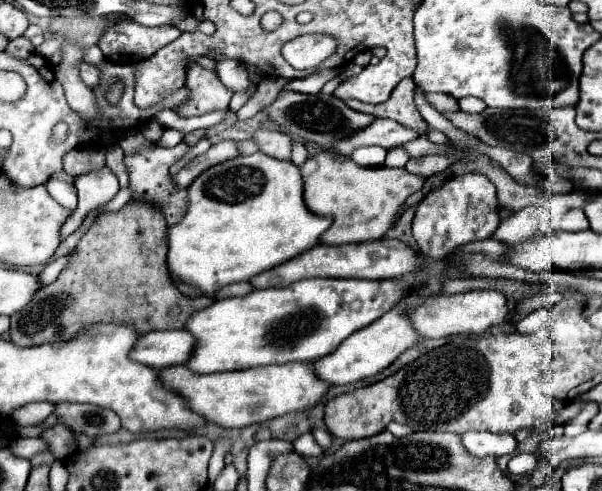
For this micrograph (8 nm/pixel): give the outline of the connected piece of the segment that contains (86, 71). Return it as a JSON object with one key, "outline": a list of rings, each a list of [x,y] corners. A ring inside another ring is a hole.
{"outline":[[[81,63],[79,67],[79,75],[81,75],[81,79],[89,85],[89,87],[93,87],[93,85],[97,85],[97,81],[99,81],[99,71],[93,67],[93,65],[89,65],[89,63]]]}

